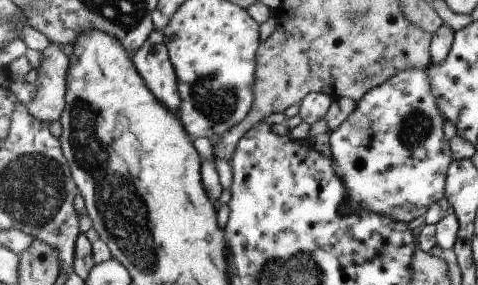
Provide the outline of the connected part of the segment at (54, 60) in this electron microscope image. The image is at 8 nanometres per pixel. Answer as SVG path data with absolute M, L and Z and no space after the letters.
M53 43L42 53L43 66L35 82L37 93L27 107L33 117L51 125L62 121L67 108L70 55L67 48Z

